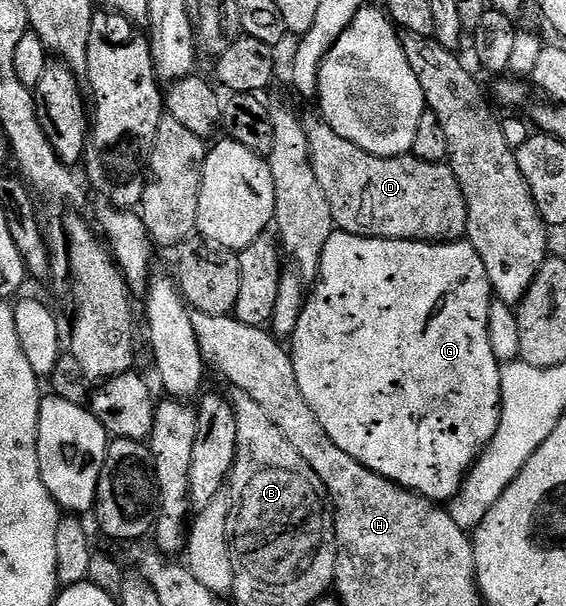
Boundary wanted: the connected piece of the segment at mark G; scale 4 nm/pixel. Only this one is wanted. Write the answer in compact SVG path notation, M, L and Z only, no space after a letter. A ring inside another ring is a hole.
M336 230L326 242L320 259L320 271L314 283L316 289L313 292L311 289L302 314L298 318L298 326L290 337L294 378L298 378L298 390L302 390L306 406L310 406L330 442L334 442L338 450L342 450L374 474L386 478L391 484L398 484L401 488L416 492L430 501L451 501L500 425L502 364L490 346L488 323L494 293L482 258L478 258L474 246L464 238L447 242L379 240L376 236L355 236L349 232Z

